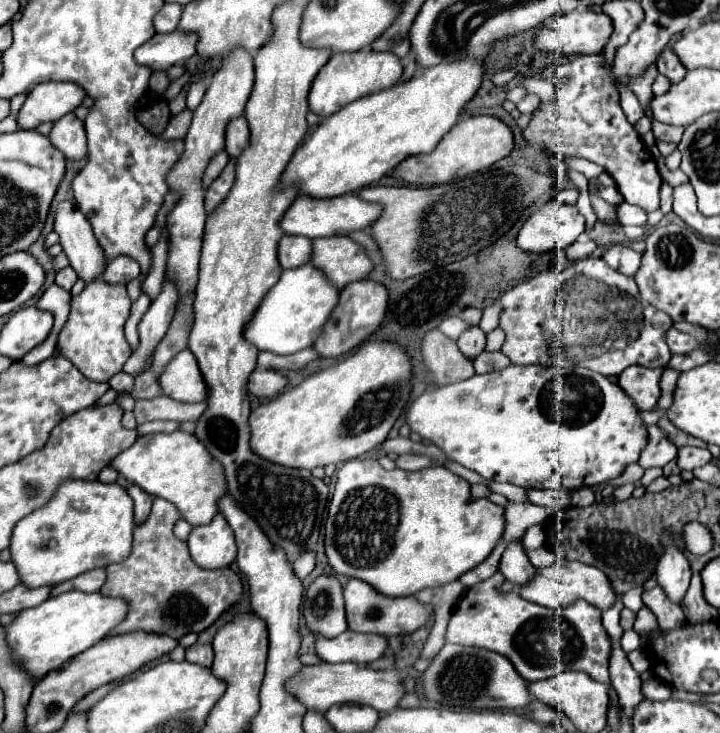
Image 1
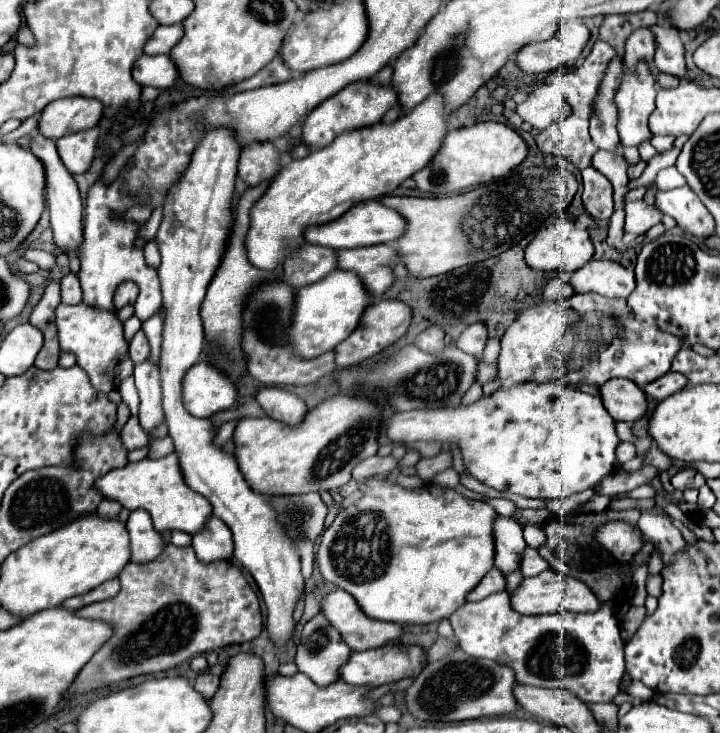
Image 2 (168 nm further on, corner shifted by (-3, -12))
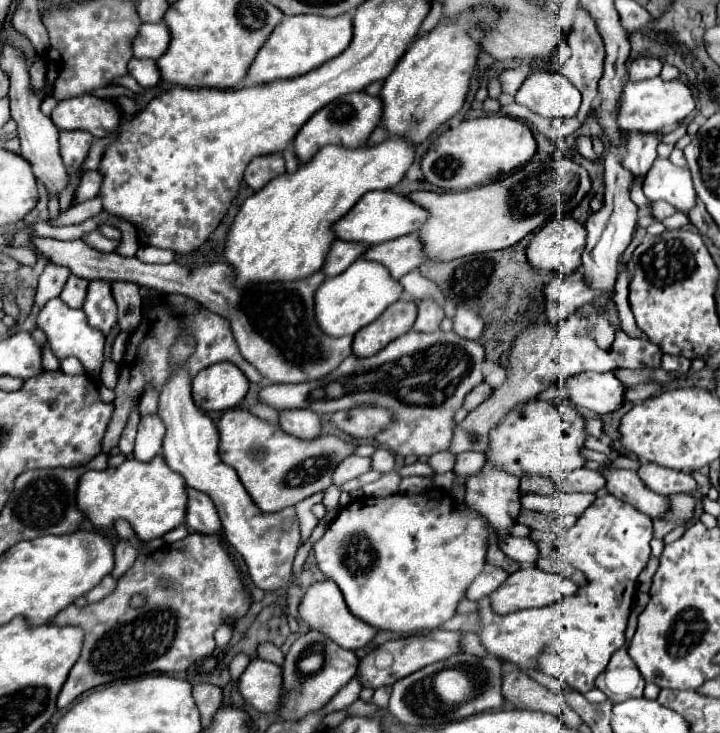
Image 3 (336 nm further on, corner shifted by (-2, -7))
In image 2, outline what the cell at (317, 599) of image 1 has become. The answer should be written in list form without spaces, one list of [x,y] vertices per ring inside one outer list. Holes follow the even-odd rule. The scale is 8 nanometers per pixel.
[[[321,614],[311,618],[303,626],[301,642],[297,644],[295,664],[297,664],[299,672],[307,674],[317,686],[329,686],[329,684],[337,682],[339,668],[349,660],[349,656],[351,656],[351,650],[347,648],[347,644],[343,644],[343,638],[339,636],[339,632],[335,632],[335,628],[331,628],[331,624],[327,624],[327,620],[323,620]]]

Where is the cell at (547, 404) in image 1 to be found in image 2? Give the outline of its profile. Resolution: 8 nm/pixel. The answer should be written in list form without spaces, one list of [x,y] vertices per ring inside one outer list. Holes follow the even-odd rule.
[[[523,382],[509,390],[497,390],[491,396],[483,396],[471,406],[457,406],[451,410],[411,410],[395,412],[385,424],[387,438],[399,444],[415,440],[439,440],[457,444],[461,448],[467,470],[483,484],[495,490],[509,490],[525,498],[565,498],[575,492],[593,488],[605,474],[613,472],[615,448],[619,438],[615,434],[615,420],[607,416],[599,396],[589,396],[559,382],[535,384]]]

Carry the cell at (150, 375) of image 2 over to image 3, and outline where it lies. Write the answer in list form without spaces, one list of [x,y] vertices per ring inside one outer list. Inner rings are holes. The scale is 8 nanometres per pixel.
[[[154,413],[154,415],[142,417],[138,427],[134,457],[138,461],[150,461],[160,453],[162,439],[164,439],[164,423],[158,419],[158,415]]]

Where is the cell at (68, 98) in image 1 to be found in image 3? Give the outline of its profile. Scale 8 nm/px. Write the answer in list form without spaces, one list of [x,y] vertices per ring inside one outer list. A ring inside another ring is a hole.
[[[82,95],[60,101],[50,119],[60,131],[82,129],[90,131],[94,137],[106,137],[118,129],[120,111],[112,101],[98,99],[94,95]]]

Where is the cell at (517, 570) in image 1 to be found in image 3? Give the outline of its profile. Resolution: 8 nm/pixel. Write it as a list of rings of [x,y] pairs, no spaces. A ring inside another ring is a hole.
[[[488,463],[484,465],[482,473],[474,475],[468,479],[466,483],[466,505],[480,511],[486,521],[490,523],[490,527],[496,531],[498,539],[510,535],[510,529],[514,527],[516,523],[516,517],[520,513],[520,493],[518,493],[518,477],[512,477],[496,467],[490,467]]]

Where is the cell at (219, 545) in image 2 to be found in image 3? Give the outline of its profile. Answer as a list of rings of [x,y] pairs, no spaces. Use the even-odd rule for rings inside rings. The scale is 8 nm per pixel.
[[[188,489],[188,515],[186,525],[202,535],[220,535],[222,523],[218,519],[212,499],[196,489]]]

